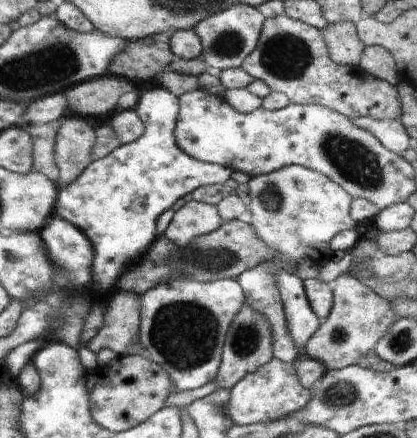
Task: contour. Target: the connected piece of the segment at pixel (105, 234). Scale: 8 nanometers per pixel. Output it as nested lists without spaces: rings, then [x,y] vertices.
[[[150,87],[143,88],[140,91],[140,97],[138,103],[136,104],[135,109],[139,116],[143,119],[145,130],[144,133],[133,142],[129,144],[122,144],[120,147],[113,149],[106,157],[94,160],[88,168],[84,169],[82,173],[78,177],[75,177],[70,183],[63,185],[61,188],[58,188],[59,195],[58,201],[56,201],[54,207],[55,217],[60,217],[65,219],[66,221],[72,222],[72,225],[78,226],[83,233],[92,240],[92,245],[95,245],[95,260],[92,264],[92,279],[94,287],[90,287],[96,296],[98,293],[98,289],[109,289],[116,281],[120,279],[120,277],[126,272],[126,265],[130,263],[130,261],[134,261],[134,259],[138,259],[141,254],[144,254],[156,239],[156,219],[166,211],[166,209],[170,209],[180,197],[184,197],[184,195],[188,195],[188,193],[192,193],[197,187],[205,186],[205,185],[222,185],[226,183],[226,180],[230,178],[230,174],[233,172],[227,166],[221,166],[220,164],[213,164],[210,162],[203,162],[193,158],[192,156],[184,153],[183,149],[180,149],[180,146],[177,144],[177,139],[175,137],[175,129],[178,125],[179,121],[179,98],[175,96],[175,94],[170,93],[168,90],[164,88],[156,88],[151,89]]]

